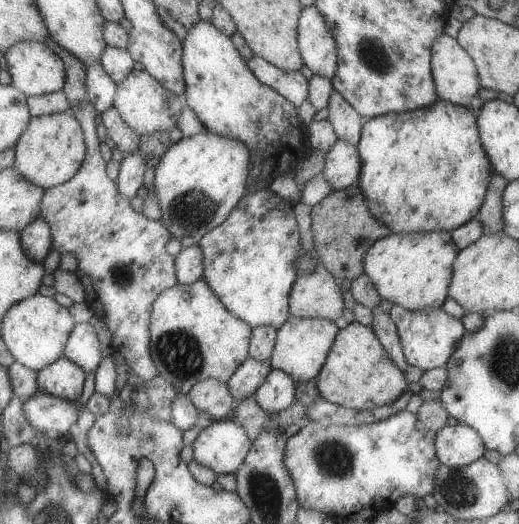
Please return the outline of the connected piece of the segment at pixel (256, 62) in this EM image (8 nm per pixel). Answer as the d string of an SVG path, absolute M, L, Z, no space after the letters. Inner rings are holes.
M254 54L252 58L246 61L246 66L258 79L258 82L269 86L296 108L306 101L307 81L300 70L294 72L280 70L273 64L266 62L262 57L257 57Z

